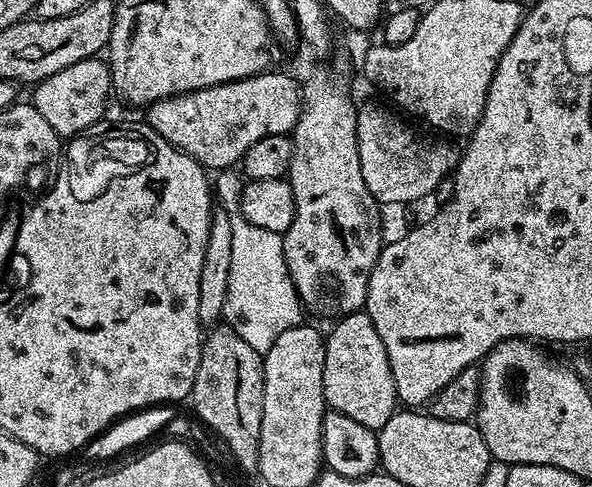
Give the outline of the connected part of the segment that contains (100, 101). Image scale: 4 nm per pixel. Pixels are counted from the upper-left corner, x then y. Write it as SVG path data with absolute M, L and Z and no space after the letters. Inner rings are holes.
M99 56L82 59L82 63L73 63L70 67L62 67L62 71L54 71L54 75L39 82L33 89L36 90L30 97L30 104L62 139L71 139L92 125L101 124L103 117L100 116L108 105L108 96L114 93L108 62Z

